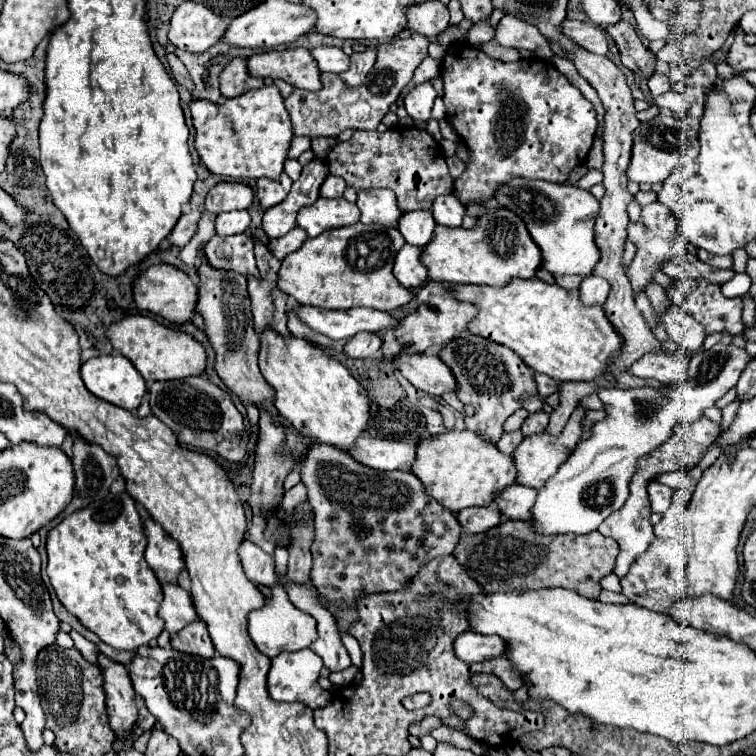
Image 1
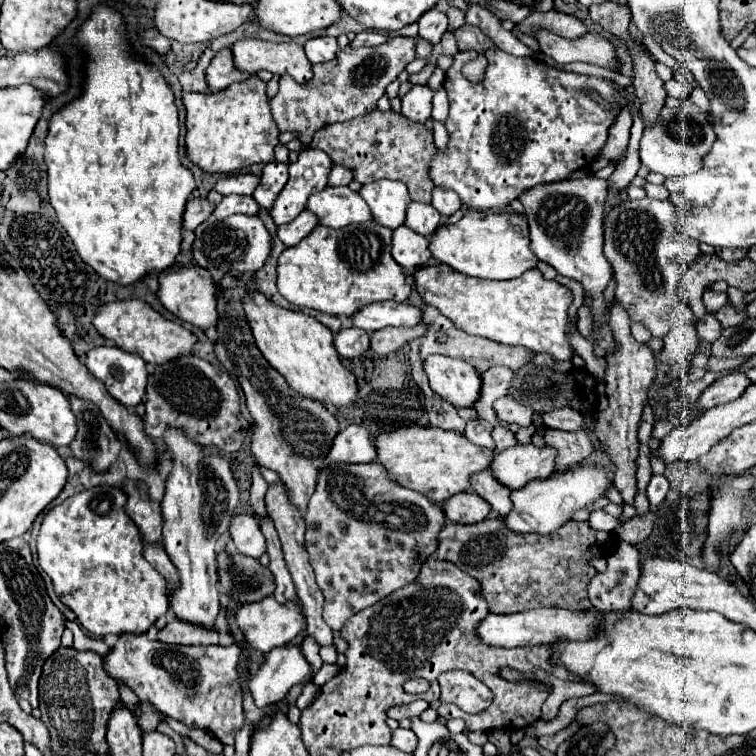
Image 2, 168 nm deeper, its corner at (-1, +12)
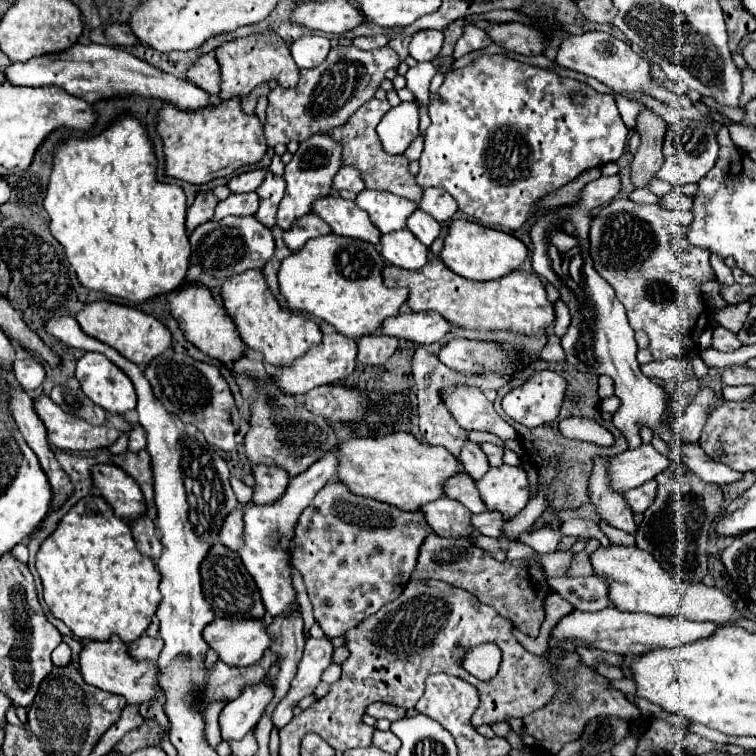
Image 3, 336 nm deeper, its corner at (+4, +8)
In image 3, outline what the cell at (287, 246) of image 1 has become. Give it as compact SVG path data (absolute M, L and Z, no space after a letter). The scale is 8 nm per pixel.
M311 212L311 214L295 220L293 228L283 234L283 240L295 252L295 250L301 250L307 240L321 236L321 234L331 234L331 228L317 214Z

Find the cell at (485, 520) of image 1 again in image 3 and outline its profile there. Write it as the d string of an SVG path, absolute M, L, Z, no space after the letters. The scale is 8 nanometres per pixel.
M439 498L435 502L421 506L419 512L425 516L425 520L433 528L433 532L437 532L439 536L461 538L461 536L469 536L473 532L471 512L463 504L457 504L455 500Z

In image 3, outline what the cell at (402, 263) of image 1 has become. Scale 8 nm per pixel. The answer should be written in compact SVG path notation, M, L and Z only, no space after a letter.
M399 230L381 236L383 258L405 270L419 270L427 264L427 246L421 244L409 230Z

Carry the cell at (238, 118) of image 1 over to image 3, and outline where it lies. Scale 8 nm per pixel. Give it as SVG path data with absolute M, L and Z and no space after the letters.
M237 98L201 112L181 112L171 108L171 104L163 104L157 112L157 134L161 136L165 152L165 176L189 184L207 184L231 174L239 166L257 164L267 152L263 124L255 114L247 116L241 112Z

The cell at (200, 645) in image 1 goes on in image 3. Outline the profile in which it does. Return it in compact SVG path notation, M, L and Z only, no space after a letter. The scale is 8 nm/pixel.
M145 634L129 644L129 656L133 656L135 660L153 660L155 662L159 658L161 650L163 650L163 640L149 638Z

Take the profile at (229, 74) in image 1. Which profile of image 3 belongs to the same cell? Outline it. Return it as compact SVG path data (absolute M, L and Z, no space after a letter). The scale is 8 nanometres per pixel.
M213 54L199 56L193 68L189 68L187 78L205 92L209 92L211 96L219 94L219 64Z

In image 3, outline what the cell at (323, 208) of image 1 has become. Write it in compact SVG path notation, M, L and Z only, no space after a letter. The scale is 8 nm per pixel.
M327 196L313 204L313 212L321 216L337 236L365 240L369 244L379 244L381 232L369 220L365 210L357 208L353 200L343 200L341 196Z

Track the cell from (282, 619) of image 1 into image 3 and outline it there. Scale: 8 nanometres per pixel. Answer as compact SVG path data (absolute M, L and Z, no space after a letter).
M215 618L205 626L203 636L209 648L217 652L219 660L229 666L255 664L271 644L261 620Z

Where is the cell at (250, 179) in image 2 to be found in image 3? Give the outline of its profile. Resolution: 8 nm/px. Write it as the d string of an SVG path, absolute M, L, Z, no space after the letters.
M255 168L255 170L243 172L243 174L235 176L235 178L231 178L231 182L229 182L229 188L231 188L231 192L235 192L235 194L253 192L253 190L257 190L257 188L261 186L261 182L265 180L267 172L269 172L267 168Z

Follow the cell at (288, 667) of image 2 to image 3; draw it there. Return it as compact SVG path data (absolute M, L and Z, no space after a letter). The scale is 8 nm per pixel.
M265 682L245 688L241 696L231 700L219 714L221 738L227 742L241 740L249 730L255 728L271 698L273 690Z

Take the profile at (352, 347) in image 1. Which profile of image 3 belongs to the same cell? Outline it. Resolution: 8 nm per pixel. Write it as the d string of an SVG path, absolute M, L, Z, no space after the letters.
M331 332L323 336L321 344L315 344L313 348L309 348L309 352L305 352L305 356L299 356L289 368L279 368L277 372L273 372L271 380L283 392L291 396L301 396L315 386L335 384L339 380L345 380L355 370L355 364L357 364L355 358L357 358L357 344L339 332Z

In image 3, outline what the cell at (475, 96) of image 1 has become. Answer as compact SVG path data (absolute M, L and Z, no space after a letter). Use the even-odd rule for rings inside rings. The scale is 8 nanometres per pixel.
M479 56L469 68L447 72L437 94L443 102L429 100L431 124L425 132L417 184L421 188L445 188L457 200L461 212L489 226L519 230L539 210L539 202L547 194L559 190L589 168L617 162L625 152L629 130L621 120L613 96L599 94L585 82L559 78L531 64L505 56ZM575 92L585 96L585 104L571 100Z

